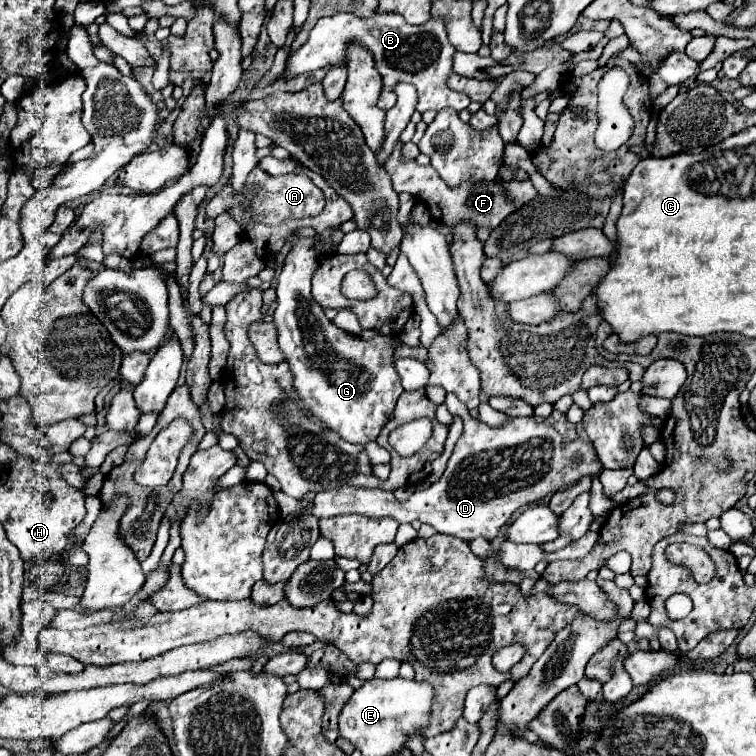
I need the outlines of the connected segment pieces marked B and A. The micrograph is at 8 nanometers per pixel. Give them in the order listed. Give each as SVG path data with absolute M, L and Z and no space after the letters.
M337 13L333 17L323 17L317 21L309 35L309 41L295 53L291 53L287 69L291 73L311 73L321 67L345 67L347 65L347 45L357 43L367 49L375 59L375 69L383 79L383 91L393 89L397 81L409 81L417 89L416 110L425 113L429 109L441 111L451 107L455 111L465 109L471 101L465 93L457 93L447 87L447 77L453 73L451 57L455 49L447 39L443 21L429 19L427 23L415 27L407 25L397 13L375 13L375 17L359 19L353 13Z
M258 166L249 173L245 183L245 192L251 187L259 187L257 195L253 198L248 208L243 208L241 202L244 195L234 195L233 187L231 187L231 179L229 183L215 193L207 203L205 203L205 217L207 219L215 219L221 213L231 213L234 219L245 230L246 223L251 221L261 221L261 223L269 223L269 225L279 225L281 221L289 219L289 217L313 217L319 215L321 209L325 207L325 197L323 191L319 187L313 185L313 181L307 175L281 175L281 177L273 177L261 170Z

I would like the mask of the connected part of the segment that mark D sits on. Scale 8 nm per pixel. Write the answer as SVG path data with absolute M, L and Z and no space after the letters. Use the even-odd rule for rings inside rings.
M447 393L445 405L451 415L459 415L463 419L463 435L455 443L455 451L449 459L447 471L443 473L439 483L433 483L429 489L413 493L405 503L399 503L391 491L383 489L359 489L359 487L341 487L333 491L321 491L315 497L315 507L313 513L323 519L323 517L335 517L335 515L347 515L347 513L357 513L357 515L367 515L367 517L393 517L399 523L413 523L419 519L421 523L429 523L435 527L439 533L447 533L459 539L469 541L471 537L485 537L487 541L493 539L499 529L509 521L509 517L523 505L529 505L533 501L539 501L547 495L559 493L561 489L569 489L571 485L579 483L583 477L599 477L603 473L603 465L599 463L595 449L583 441L581 437L575 437L569 441L569 447L565 445L563 437L547 423L547 421L535 421L535 417L511 417L499 427L487 427L473 419L467 411L467 407L457 399L457 395ZM573 453L581 453L583 461L575 463Z

